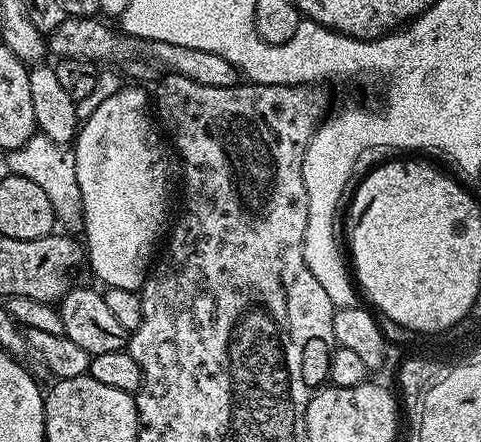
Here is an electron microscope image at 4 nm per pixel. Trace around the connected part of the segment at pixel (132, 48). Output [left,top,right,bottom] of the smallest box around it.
[47,17,240,88]

